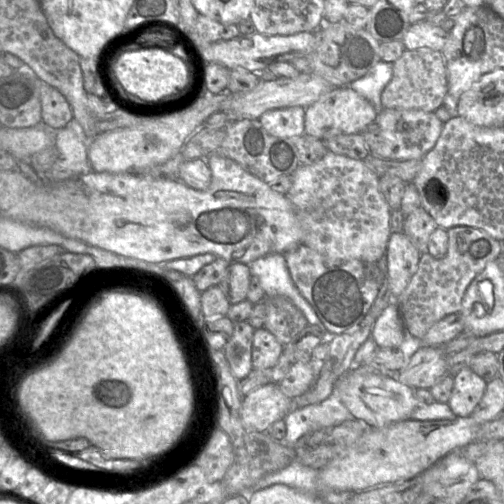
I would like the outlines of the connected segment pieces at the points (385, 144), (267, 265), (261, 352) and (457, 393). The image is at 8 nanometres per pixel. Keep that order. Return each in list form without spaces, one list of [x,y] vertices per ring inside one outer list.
[[[386,108],[378,114],[376,122],[380,127],[376,156],[385,160],[422,159],[434,148],[444,125],[434,112]]]
[[[268,254],[255,259],[248,266],[251,275],[258,277],[265,297],[286,297],[301,310],[309,324],[323,325],[294,284],[284,254]]]
[[[264,327],[256,329],[252,342],[252,366],[254,369],[273,368],[278,362],[284,345]]]
[[[464,367],[453,376],[454,384],[448,405],[457,417],[471,416],[481,401],[487,387],[487,382]]]

